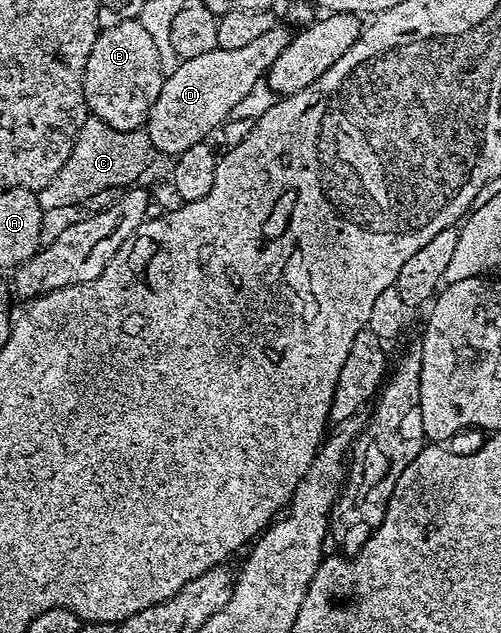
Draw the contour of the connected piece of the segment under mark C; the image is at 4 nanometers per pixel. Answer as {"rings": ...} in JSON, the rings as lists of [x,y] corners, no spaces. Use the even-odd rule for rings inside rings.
{"rings":[[[87,116],[86,122],[74,140],[72,155],[68,163],[56,171],[56,179],[48,187],[37,190],[38,202],[42,210],[52,207],[85,206],[86,200],[104,187],[130,187],[137,177],[142,177],[156,160],[152,139],[141,128],[130,131],[113,130],[100,119]]]}

